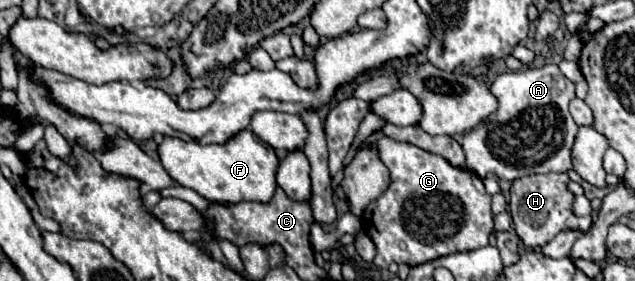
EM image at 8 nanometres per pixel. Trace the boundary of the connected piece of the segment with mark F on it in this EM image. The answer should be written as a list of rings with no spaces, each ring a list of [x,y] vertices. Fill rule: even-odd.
[[[242,129],[224,145],[200,145],[164,135],[158,143],[158,155],[168,175],[182,187],[190,187],[212,203],[270,201],[276,189],[276,165],[280,163],[274,149],[268,149],[252,129]]]

